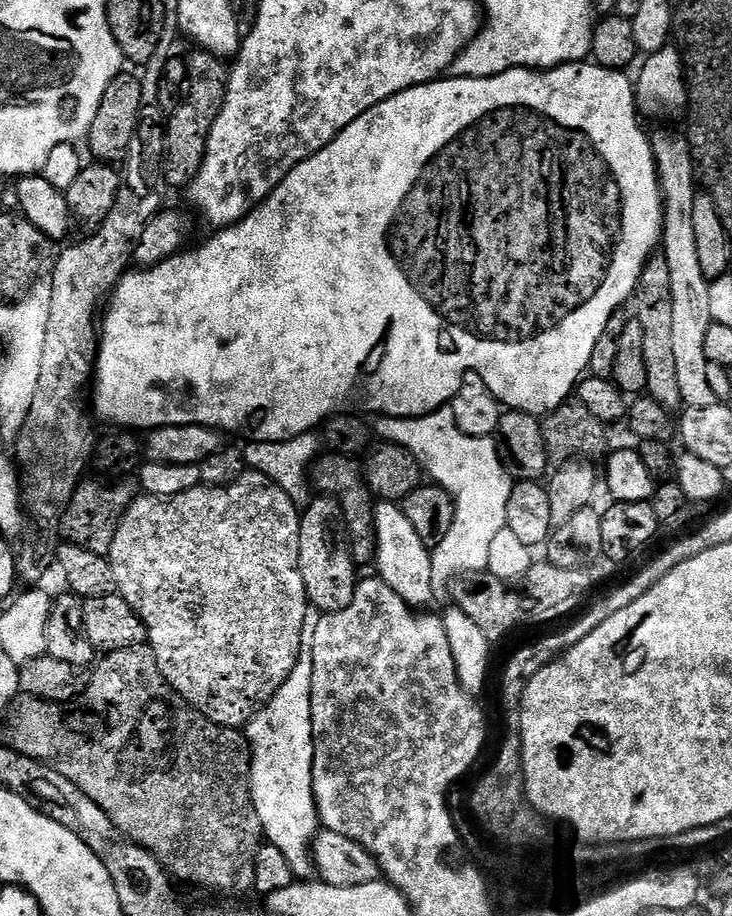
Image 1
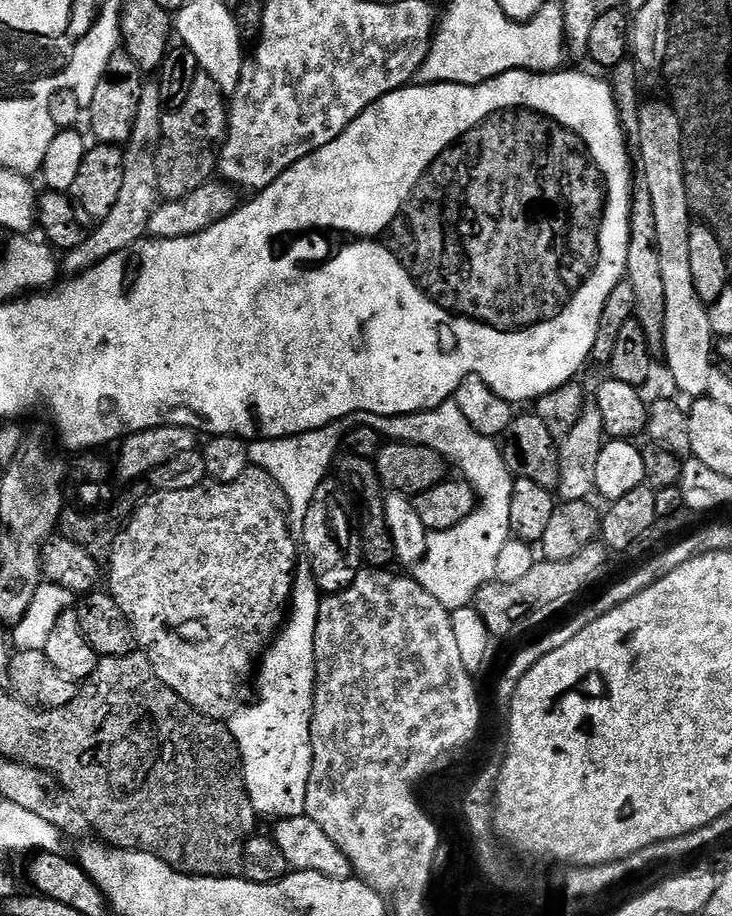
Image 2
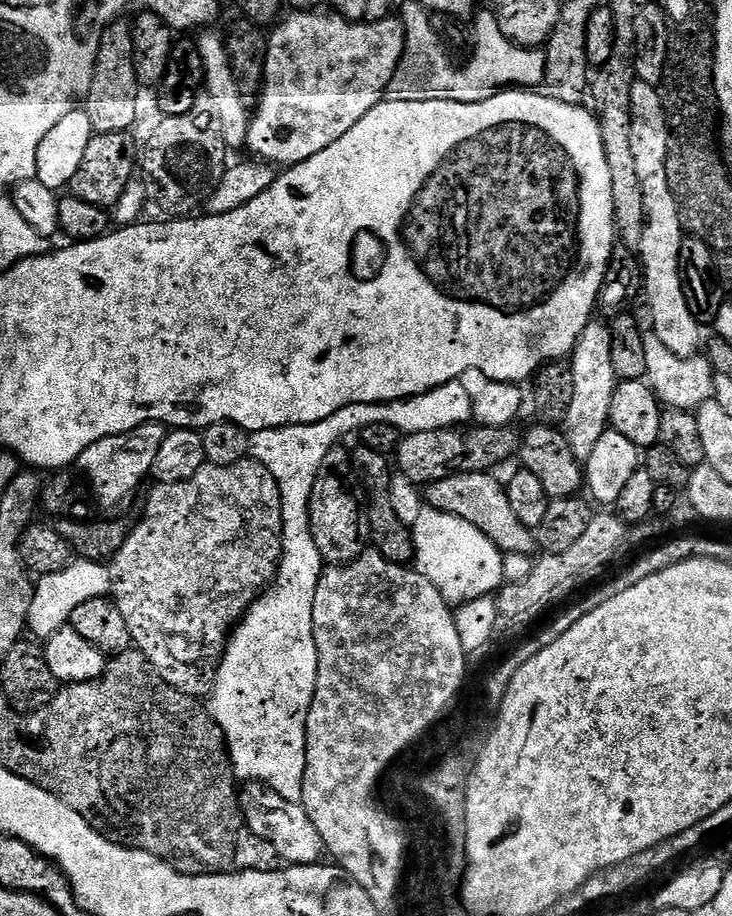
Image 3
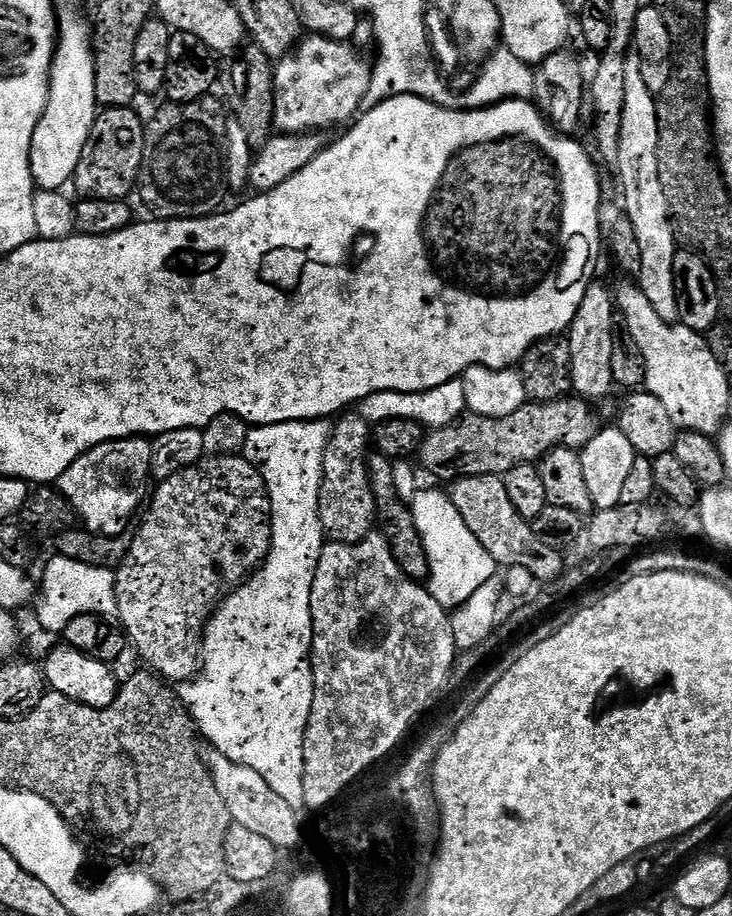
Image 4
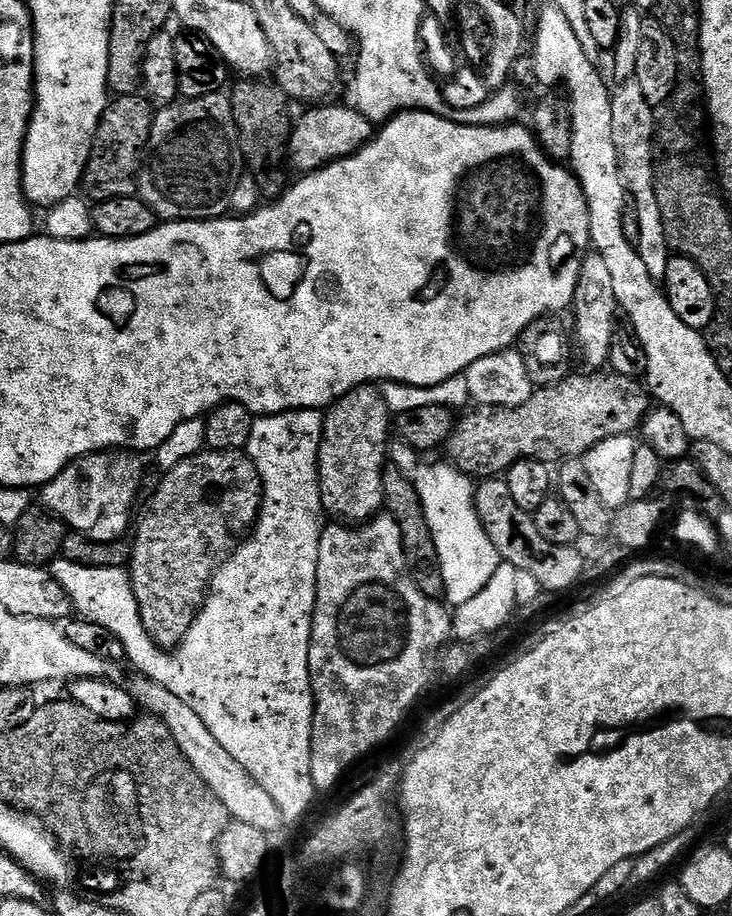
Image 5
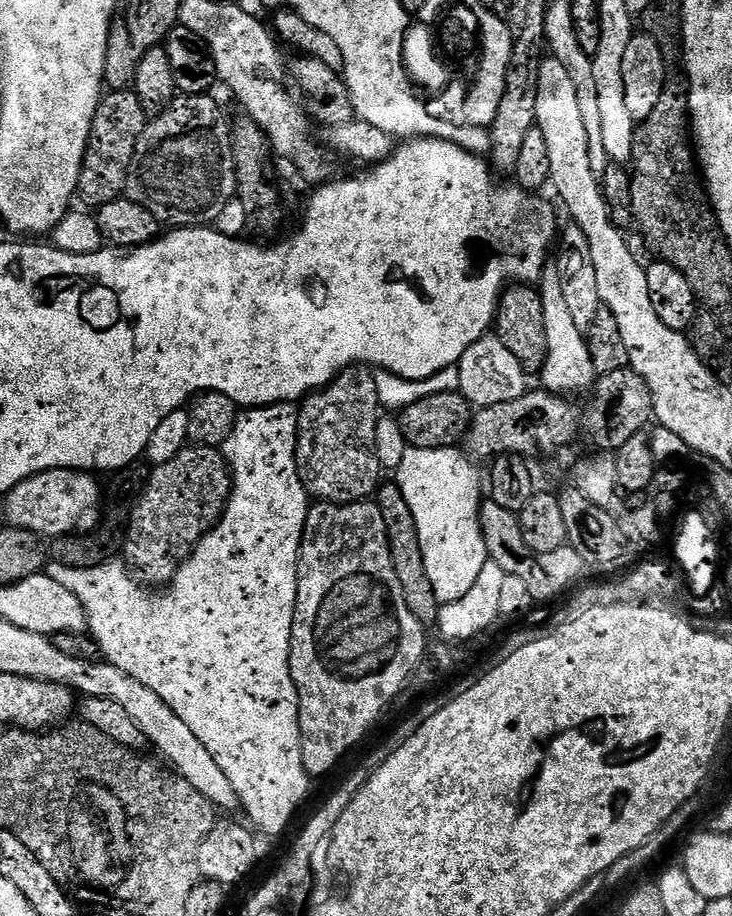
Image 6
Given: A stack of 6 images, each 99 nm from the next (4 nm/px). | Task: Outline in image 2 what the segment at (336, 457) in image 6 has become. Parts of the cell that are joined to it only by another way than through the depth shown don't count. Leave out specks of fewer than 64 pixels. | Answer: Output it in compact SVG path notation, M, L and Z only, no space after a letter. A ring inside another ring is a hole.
M326 478L318 486L318 490L314 490L314 498L310 502L310 506L306 510L306 518L304 519L304 527L302 529L302 548L308 551L307 563L312 569L312 577L316 579L316 584L320 588L321 593L331 594L340 592L343 588L348 588L350 582L354 582L354 578L362 570L362 561L364 560L364 543L360 541L360 529L358 527L358 508L354 503L354 496L347 492L339 479Z

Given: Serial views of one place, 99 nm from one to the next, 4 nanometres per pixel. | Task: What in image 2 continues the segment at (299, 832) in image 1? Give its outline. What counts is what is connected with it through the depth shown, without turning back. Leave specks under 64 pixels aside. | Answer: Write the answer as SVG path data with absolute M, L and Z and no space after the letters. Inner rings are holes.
M297 567L286 623L279 629L275 639L269 643L258 664L260 700L254 701L249 708L244 708L241 712L233 711L230 716L232 737L240 747L240 760L244 763L246 790L250 794L254 810L261 817L283 818L304 815L306 786L310 782L310 770L312 769L310 730L312 729L312 695L316 689L314 630L318 622L321 599L322 593L316 584L316 579L312 577L311 567Z

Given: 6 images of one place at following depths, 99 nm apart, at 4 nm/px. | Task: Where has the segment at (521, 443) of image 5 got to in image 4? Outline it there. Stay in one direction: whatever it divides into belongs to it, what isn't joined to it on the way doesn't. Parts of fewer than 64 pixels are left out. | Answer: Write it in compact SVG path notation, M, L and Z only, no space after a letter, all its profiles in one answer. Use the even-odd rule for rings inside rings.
M583 398L551 400L549 404L529 402L506 418L482 418L471 414L445 428L427 433L418 460L432 476L451 482L462 476L498 476L503 478L514 466L536 464L555 448L583 450L599 434L601 422L592 413L593 405Z

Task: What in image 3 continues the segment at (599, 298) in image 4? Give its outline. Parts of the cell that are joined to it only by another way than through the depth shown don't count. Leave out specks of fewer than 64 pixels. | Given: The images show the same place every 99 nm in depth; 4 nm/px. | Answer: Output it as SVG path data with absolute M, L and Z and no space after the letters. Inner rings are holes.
M599 318L593 319L582 330L578 342L572 347L570 363L574 374L574 399L570 410L566 410L562 421L562 431L576 461L585 462L598 445L604 432L610 428L610 401L618 383L614 374L614 361L610 355L611 327Z

